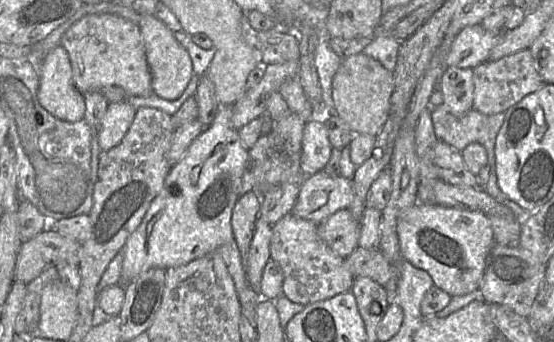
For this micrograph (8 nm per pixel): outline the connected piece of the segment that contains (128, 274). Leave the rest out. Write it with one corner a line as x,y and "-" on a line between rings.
221,105
212,122
191,142
181,159
172,165
140,225
121,249
123,263
118,284
125,286
149,268
167,270
220,250
241,307
256,307
261,296
248,283
231,228
232,211
240,197
242,177
249,159
249,151
232,125
232,114
233,105

